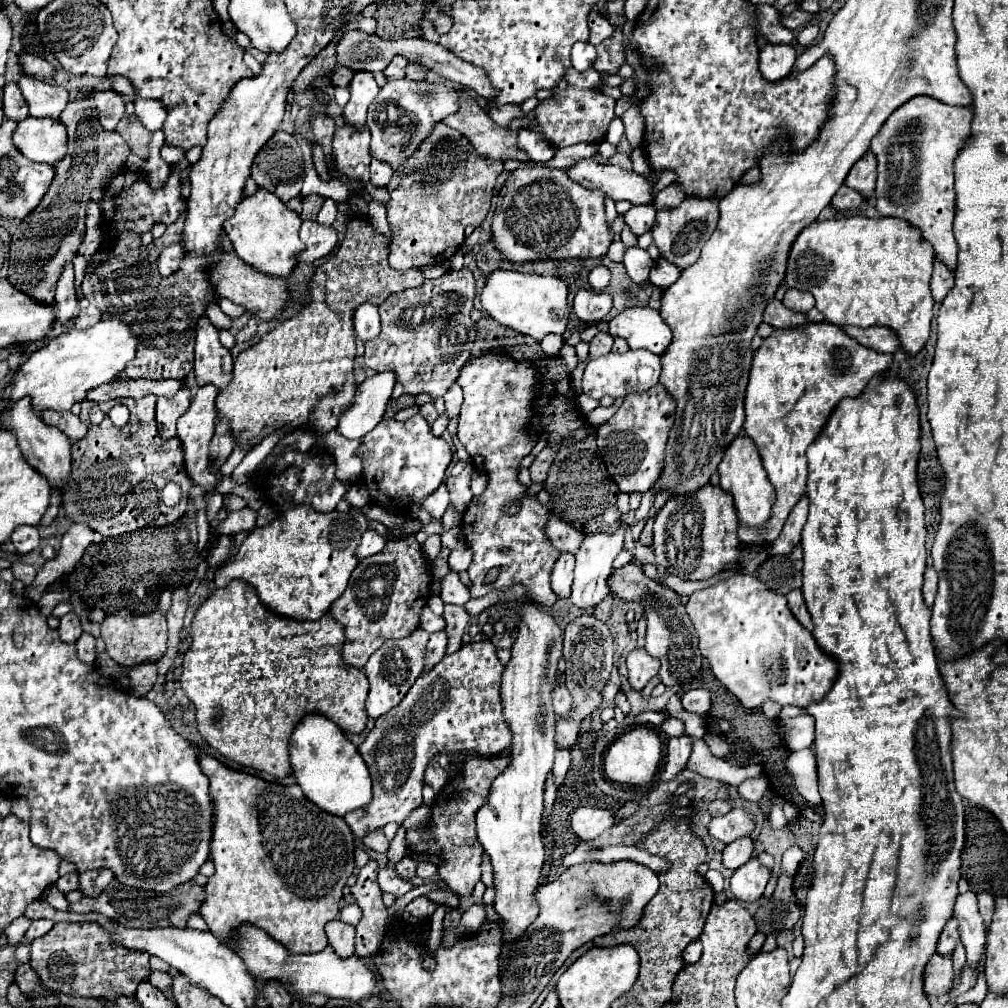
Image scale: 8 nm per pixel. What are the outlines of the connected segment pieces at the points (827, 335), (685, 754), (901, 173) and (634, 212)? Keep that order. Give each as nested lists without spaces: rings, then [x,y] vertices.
[[[826,321],[806,323],[792,329],[774,329],[772,335],[762,341],[752,355],[744,399],[744,433],[756,443],[768,479],[778,497],[766,531],[750,531],[740,527],[738,537],[744,545],[770,545],[778,537],[786,515],[806,493],[808,445],[818,437],[838,401],[860,395],[864,385],[876,373],[884,373],[890,363],[892,355],[862,347],[842,327]]]
[[[688,735],[668,737],[666,761],[664,761],[662,769],[660,769],[660,779],[670,781],[676,773],[680,773],[686,767],[690,753],[692,753],[692,739]]]
[[[918,95],[900,105],[894,115],[890,115],[880,131],[874,135],[870,149],[878,157],[878,183],[876,183],[876,209],[884,217],[900,217],[922,231],[922,237],[932,243],[936,257],[950,269],[956,267],[956,239],[952,235],[954,219],[954,173],[952,161],[956,151],[960,151],[964,139],[968,139],[972,121],[970,107],[944,105],[928,95]]]
[[[634,205],[630,211],[624,213],[624,221],[634,235],[642,235],[650,231],[650,227],[654,225],[654,219],[656,219],[654,205]]]

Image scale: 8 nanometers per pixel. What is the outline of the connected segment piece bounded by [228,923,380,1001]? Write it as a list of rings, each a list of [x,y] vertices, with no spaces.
[[[240,923],[232,937],[228,939],[228,945],[234,953],[240,955],[246,969],[252,977],[264,977],[264,979],[276,979],[286,985],[290,985],[302,999],[310,995],[326,995],[326,997],[342,997],[342,999],[370,999],[374,995],[380,995],[380,981],[376,979],[374,971],[368,967],[368,959],[360,955],[350,955],[346,959],[338,957],[334,949],[328,945],[318,953],[306,953],[306,955],[292,955],[286,951],[282,943],[272,939],[266,931],[258,929],[252,923]]]

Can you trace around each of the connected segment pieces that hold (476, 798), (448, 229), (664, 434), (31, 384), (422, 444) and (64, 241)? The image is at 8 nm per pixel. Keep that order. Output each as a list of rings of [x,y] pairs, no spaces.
[[[470,755],[464,759],[464,771],[460,779],[452,779],[436,797],[432,807],[432,823],[430,829],[410,829],[406,833],[408,851],[412,853],[438,853],[444,863],[438,867],[440,877],[446,885],[460,895],[470,895],[474,885],[480,881],[480,859],[482,849],[478,847],[478,839],[474,835],[474,815],[478,807],[486,801],[486,787],[490,787],[494,775],[500,775],[510,757],[476,757]]]
[[[434,123],[432,133],[420,143],[420,147],[412,153],[412,157],[404,159],[402,165],[394,171],[388,183],[388,225],[392,231],[390,245],[390,267],[396,271],[420,269],[426,265],[440,265],[448,261],[464,243],[464,229],[468,225],[480,225],[490,211],[492,191],[496,177],[504,171],[500,161],[486,159],[474,151],[470,141],[458,131],[446,127],[444,123]]]
[[[654,385],[644,393],[630,393],[620,409],[604,425],[598,427],[598,451],[608,467],[608,473],[624,493],[646,493],[652,489],[664,467],[664,447],[674,423],[674,399],[666,395],[662,385]]]
[[[104,319],[84,331],[70,329],[68,333],[48,341],[24,361],[14,377],[10,399],[30,395],[36,411],[42,411],[44,407],[56,411],[70,409],[74,403],[84,401],[84,395],[90,387],[116,381],[120,371],[136,357],[136,347],[138,341],[132,333],[132,327],[120,319]]]
[[[416,413],[412,419],[400,423],[396,419],[382,419],[368,435],[362,437],[358,451],[364,457],[364,483],[368,485],[370,499],[374,503],[402,501],[404,505],[420,505],[426,495],[438,489],[444,479],[444,471],[452,461],[450,445],[434,437],[426,419]]]
[[[80,89],[74,101],[66,105],[60,121],[68,129],[68,153],[54,165],[56,177],[42,203],[18,225],[10,243],[10,269],[8,281],[30,295],[42,299],[42,303],[54,301],[56,281],[66,263],[72,263],[86,231],[86,209],[90,193],[96,187],[108,187],[110,181],[124,171],[130,147],[124,143],[120,133],[108,131],[98,121],[98,111],[90,107],[92,99],[88,91]]]

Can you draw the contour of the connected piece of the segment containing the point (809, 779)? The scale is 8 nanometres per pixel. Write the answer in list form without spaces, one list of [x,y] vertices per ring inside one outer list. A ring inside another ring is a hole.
[[[806,747],[802,751],[794,751],[784,761],[788,773],[794,777],[794,785],[798,793],[810,803],[820,805],[820,793],[818,793],[818,765],[816,765],[816,753],[812,747]]]

